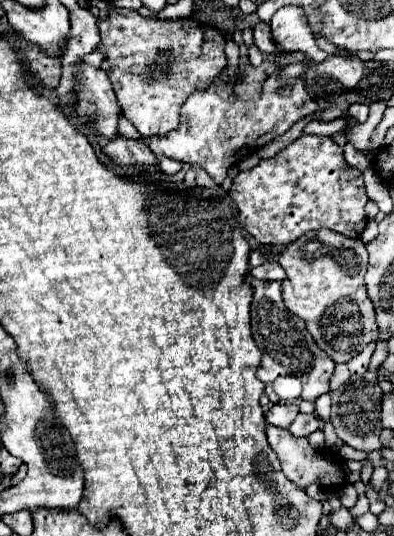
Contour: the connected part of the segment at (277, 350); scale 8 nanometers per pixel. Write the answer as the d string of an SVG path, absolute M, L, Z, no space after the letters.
M250 274L246 276L246 282L254 288L254 298L252 298L252 336L262 350L262 364L256 372L256 376L266 384L266 394L268 398L276 404L278 398L272 392L272 382L278 376L296 376L302 382L302 396L298 400L308 400L314 402L318 396L326 394L330 388L330 376L334 372L334 362L320 350L314 342L314 338L308 334L302 318L294 316L282 300L282 290L280 282L262 282L252 278Z

